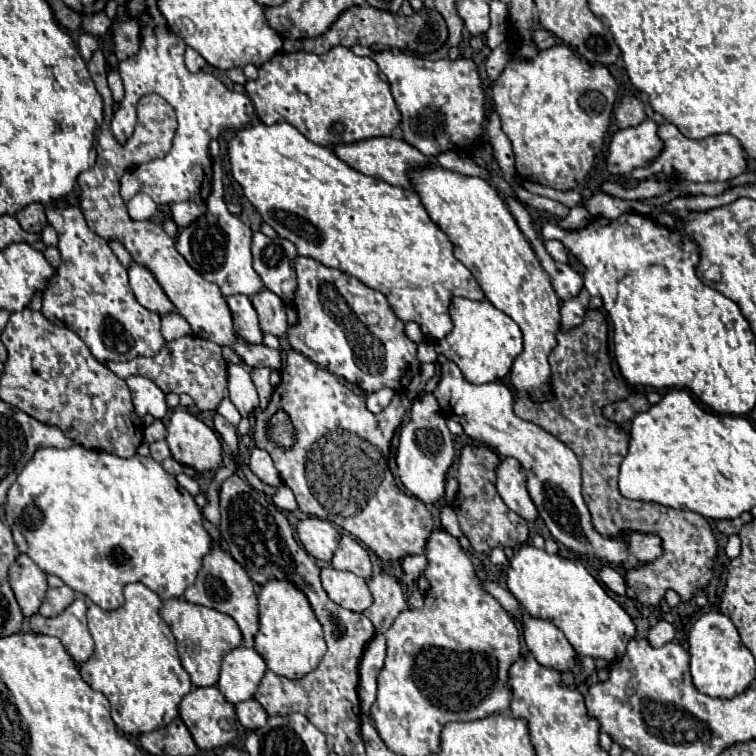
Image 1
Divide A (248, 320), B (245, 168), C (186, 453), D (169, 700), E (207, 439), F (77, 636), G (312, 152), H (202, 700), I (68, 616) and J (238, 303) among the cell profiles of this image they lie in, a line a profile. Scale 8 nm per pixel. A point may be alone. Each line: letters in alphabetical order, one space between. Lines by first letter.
A J
B G
C E
D
F I
H

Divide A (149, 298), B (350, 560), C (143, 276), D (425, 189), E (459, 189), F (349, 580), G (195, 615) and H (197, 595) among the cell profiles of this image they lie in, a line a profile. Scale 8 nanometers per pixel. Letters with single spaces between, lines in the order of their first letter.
A C
B
D E
F
G
H

